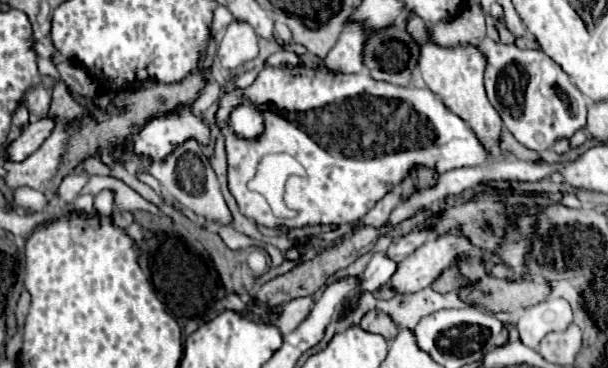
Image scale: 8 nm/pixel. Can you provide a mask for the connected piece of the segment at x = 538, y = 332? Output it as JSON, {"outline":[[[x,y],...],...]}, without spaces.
{"outline":[[[543,300],[523,312],[517,322],[519,336],[529,348],[537,348],[549,332],[563,332],[573,322],[573,312],[567,300]]]}

